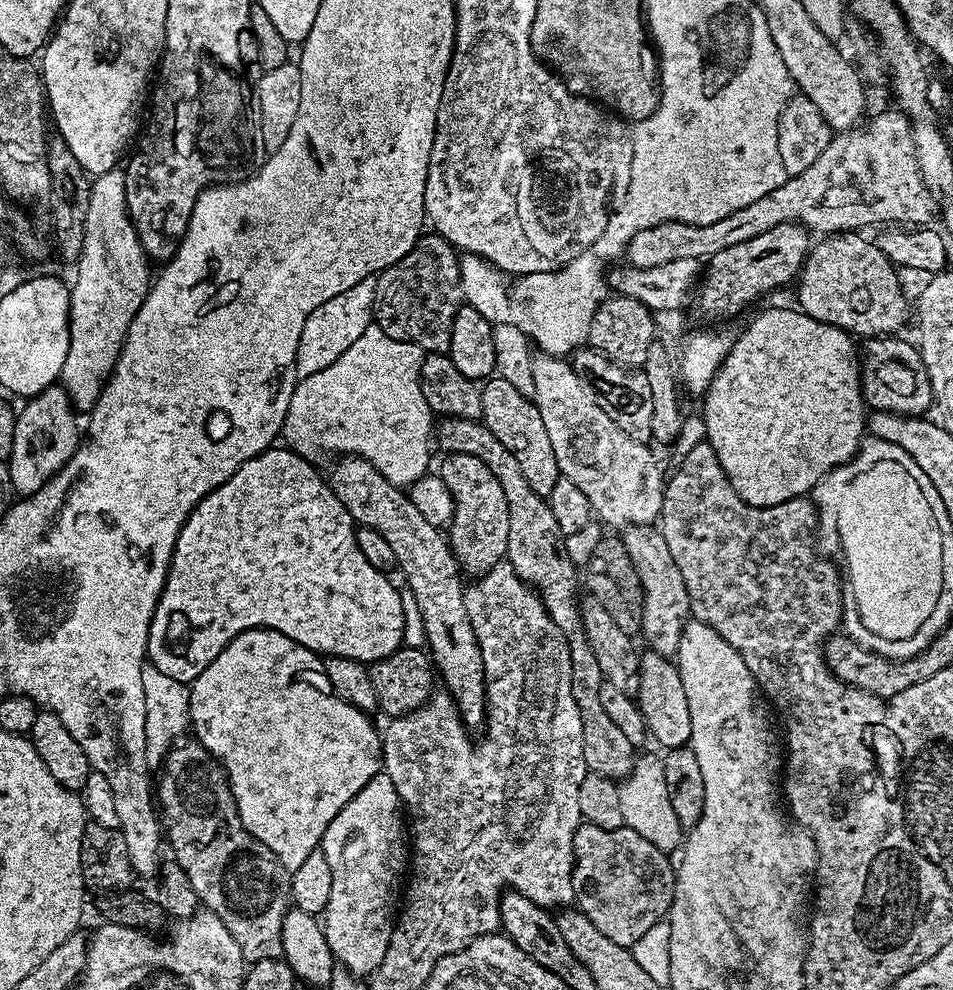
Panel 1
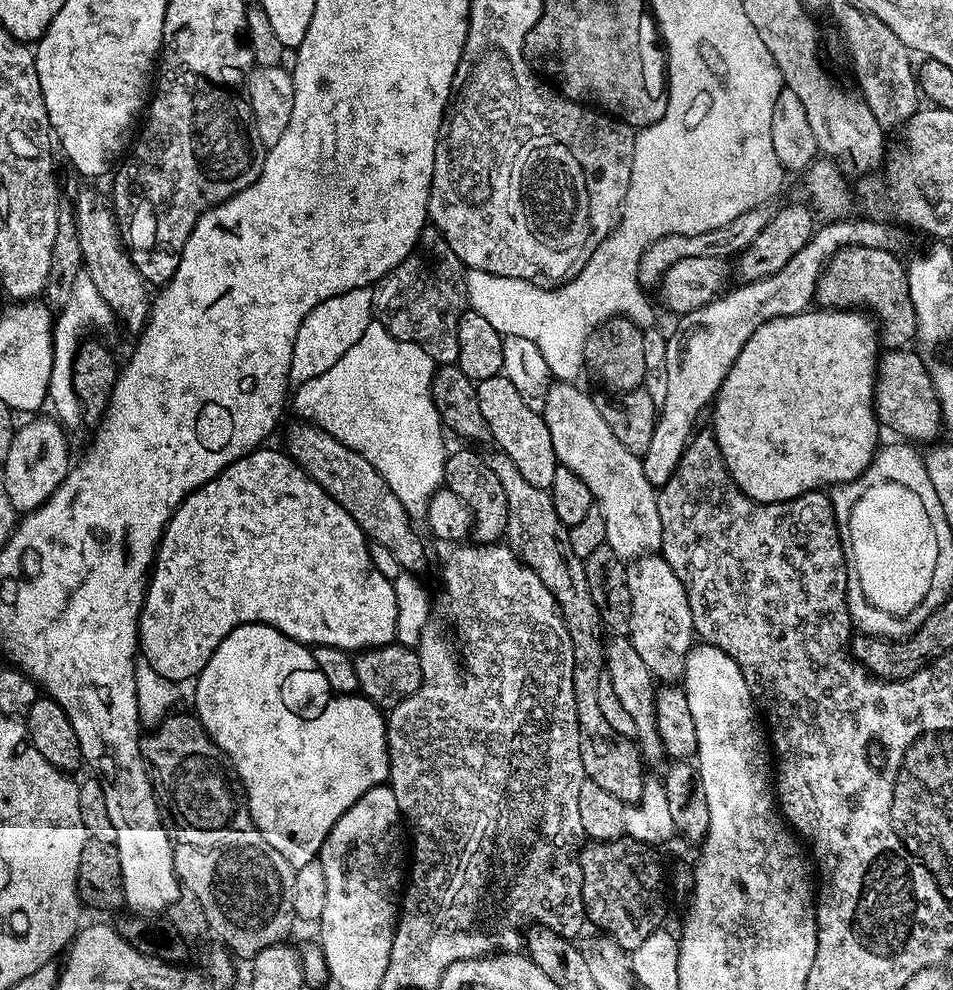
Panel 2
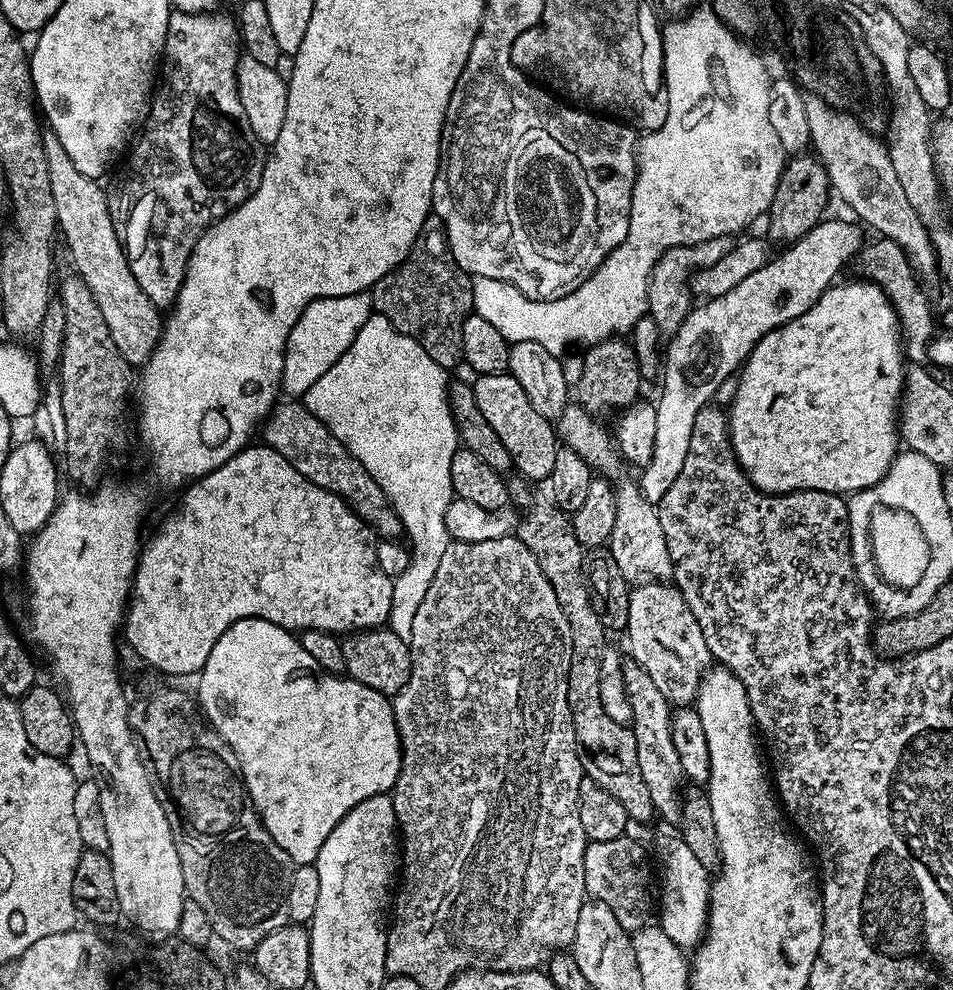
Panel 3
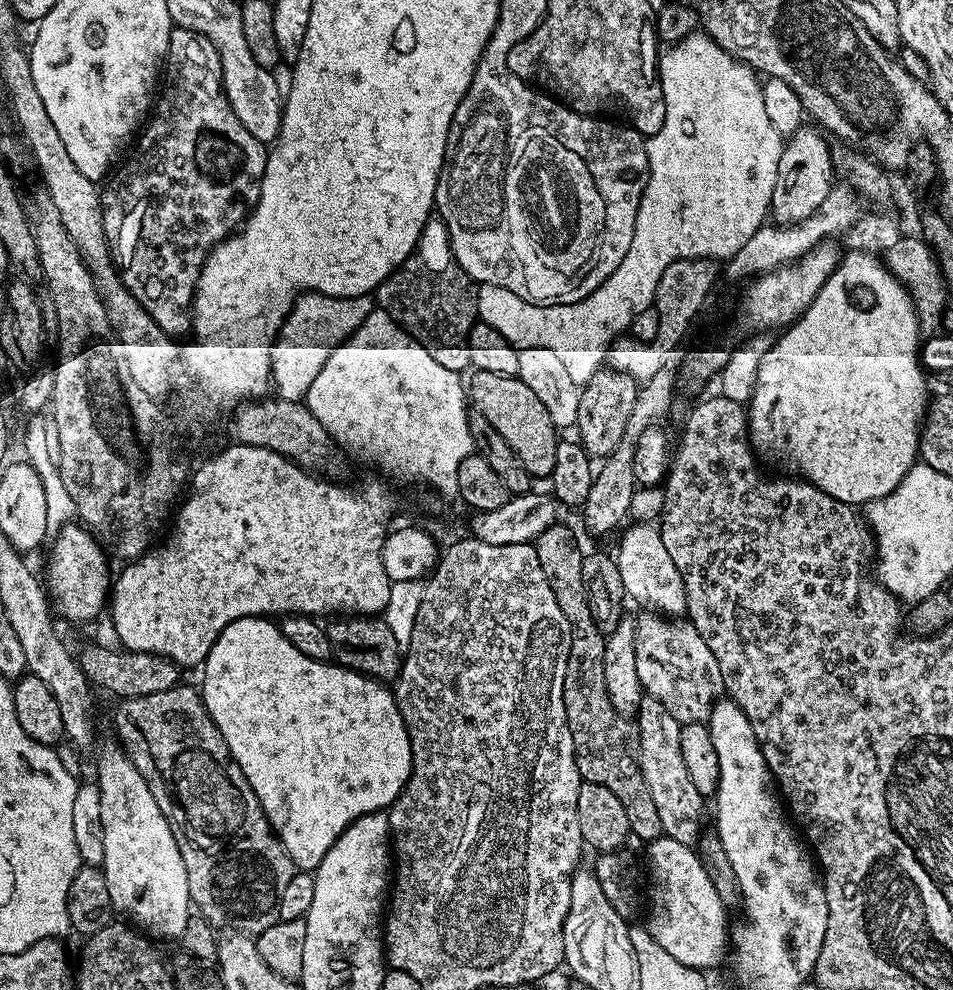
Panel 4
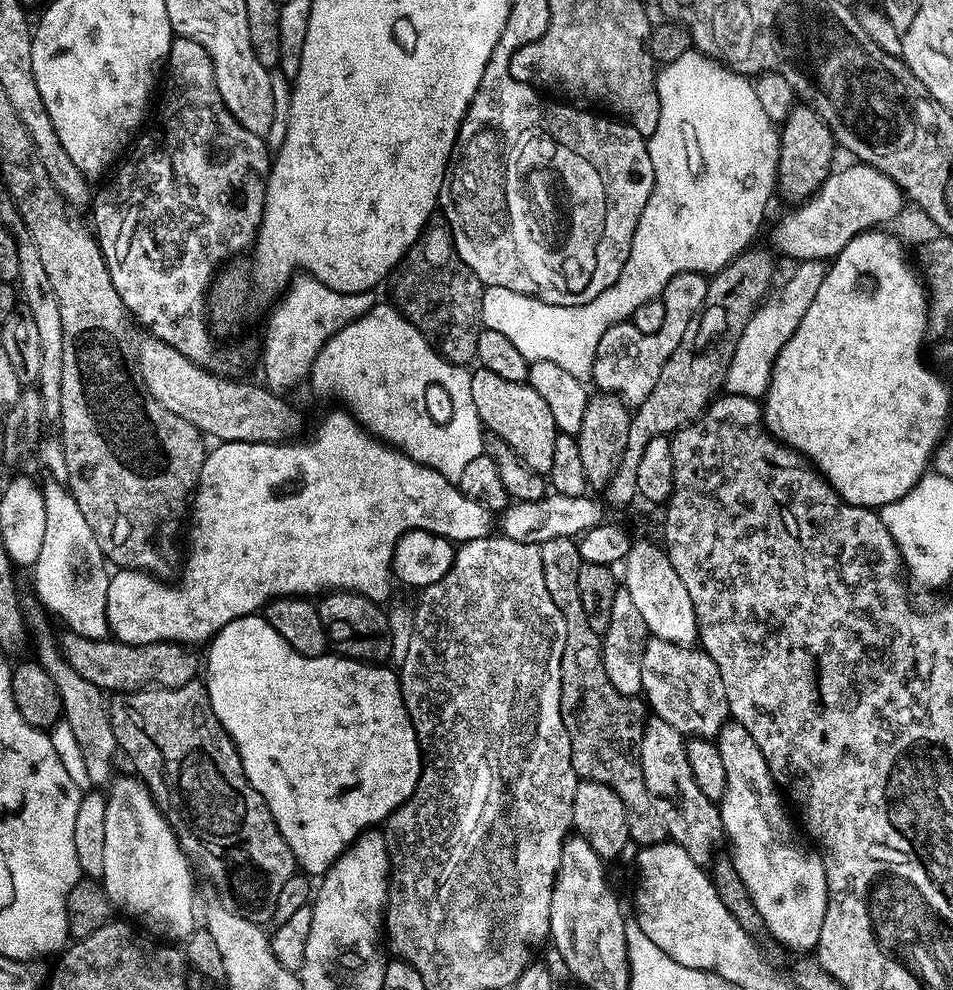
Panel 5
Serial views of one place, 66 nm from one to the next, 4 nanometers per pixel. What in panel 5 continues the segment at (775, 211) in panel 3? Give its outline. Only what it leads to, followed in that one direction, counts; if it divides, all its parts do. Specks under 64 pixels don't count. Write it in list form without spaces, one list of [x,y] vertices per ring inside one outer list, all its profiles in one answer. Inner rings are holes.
[[[803,102],[797,103],[790,114],[782,121],[780,134],[780,153],[776,163],[776,188],[788,200],[803,202],[824,185],[824,179],[833,171],[832,159],[838,153],[836,139],[832,136],[830,126],[822,122],[820,115]]]

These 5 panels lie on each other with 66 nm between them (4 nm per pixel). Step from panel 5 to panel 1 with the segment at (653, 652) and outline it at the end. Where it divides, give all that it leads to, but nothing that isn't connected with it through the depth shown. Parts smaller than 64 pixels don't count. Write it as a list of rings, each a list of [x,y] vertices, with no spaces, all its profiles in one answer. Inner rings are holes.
[[[633,524],[622,532],[626,550],[630,554],[630,562],[634,562],[634,570],[640,579],[640,632],[647,647],[659,656],[675,657],[684,625],[690,619],[686,582],[682,582],[682,573],[678,570],[678,562],[670,558],[670,546],[666,546],[666,538],[662,538],[659,527],[647,524]]]

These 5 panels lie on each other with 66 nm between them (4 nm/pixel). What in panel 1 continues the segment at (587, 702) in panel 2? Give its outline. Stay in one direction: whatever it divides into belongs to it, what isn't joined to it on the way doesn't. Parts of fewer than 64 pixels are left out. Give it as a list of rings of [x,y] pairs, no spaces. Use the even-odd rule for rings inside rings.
[[[449,416],[439,421],[434,440],[444,454],[474,454],[474,458],[490,466],[490,474],[498,478],[502,494],[506,494],[506,506],[510,510],[510,534],[506,562],[522,578],[525,584],[538,593],[544,608],[550,614],[550,622],[562,630],[570,646],[570,690],[574,690],[574,702],[578,702],[578,714],[582,718],[582,754],[584,767],[588,772],[602,774],[614,781],[621,781],[630,774],[634,759],[634,745],[614,726],[614,721],[602,710],[602,686],[606,683],[602,670],[598,670],[598,658],[586,642],[586,630],[582,626],[580,605],[576,596],[578,588],[578,567],[566,554],[566,542],[558,521],[550,511],[547,499],[532,489],[526,482],[514,454],[490,434],[488,427],[480,420],[467,420]]]

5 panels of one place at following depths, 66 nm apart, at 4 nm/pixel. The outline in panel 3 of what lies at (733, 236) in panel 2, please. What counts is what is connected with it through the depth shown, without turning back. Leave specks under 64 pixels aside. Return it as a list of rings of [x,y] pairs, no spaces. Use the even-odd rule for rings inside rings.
[[[719,236],[701,244],[683,244],[674,246],[658,258],[654,270],[648,275],[648,315],[660,327],[665,337],[675,335],[688,313],[694,307],[694,297],[690,291],[690,281],[697,268],[714,266],[718,258],[726,258],[730,254],[734,240],[731,236]]]

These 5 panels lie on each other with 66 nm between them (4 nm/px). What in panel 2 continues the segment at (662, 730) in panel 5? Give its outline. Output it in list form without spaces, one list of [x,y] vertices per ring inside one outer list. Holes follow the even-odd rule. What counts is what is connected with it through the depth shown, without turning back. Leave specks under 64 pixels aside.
[[[616,634],[604,645],[604,667],[606,675],[614,686],[614,694],[618,694],[618,702],[629,712],[630,718],[634,721],[634,737],[636,746],[640,750],[641,757],[645,765],[663,765],[666,760],[666,753],[660,737],[660,727],[656,721],[656,689],[657,681],[652,672],[642,662],[638,650],[634,650],[631,639],[624,634]],[[664,760],[664,761],[663,761]]]

